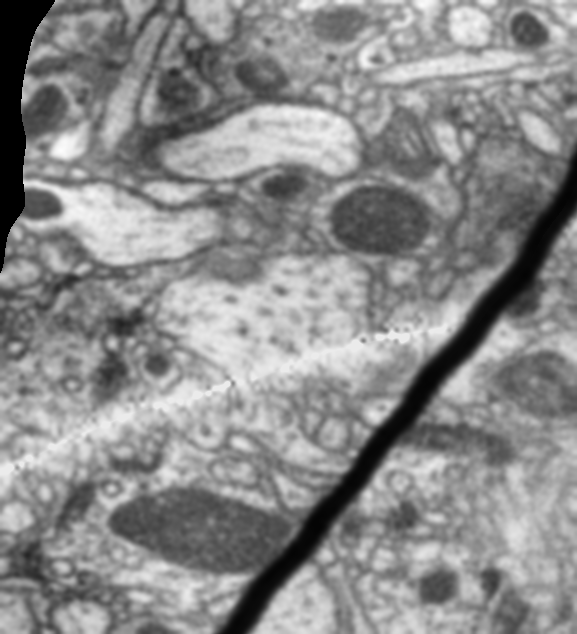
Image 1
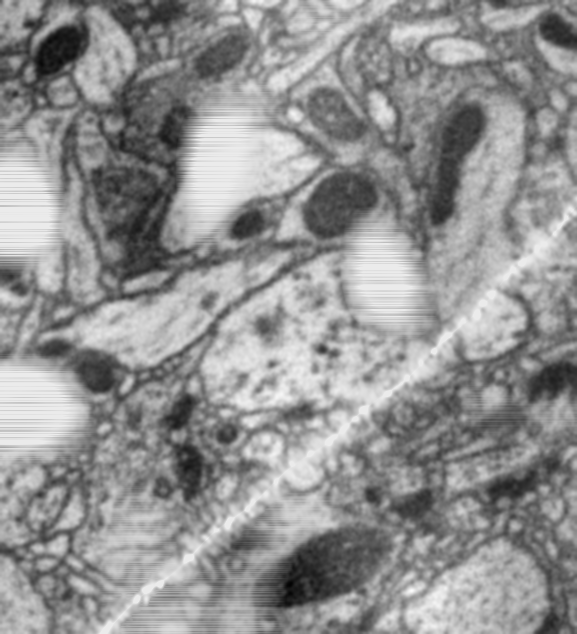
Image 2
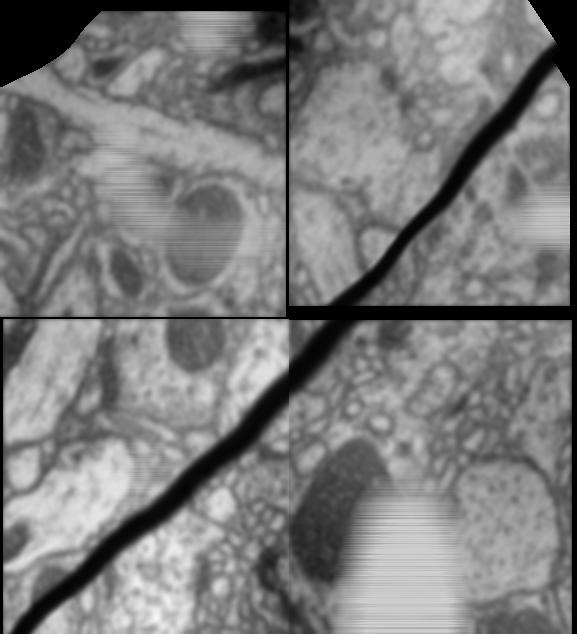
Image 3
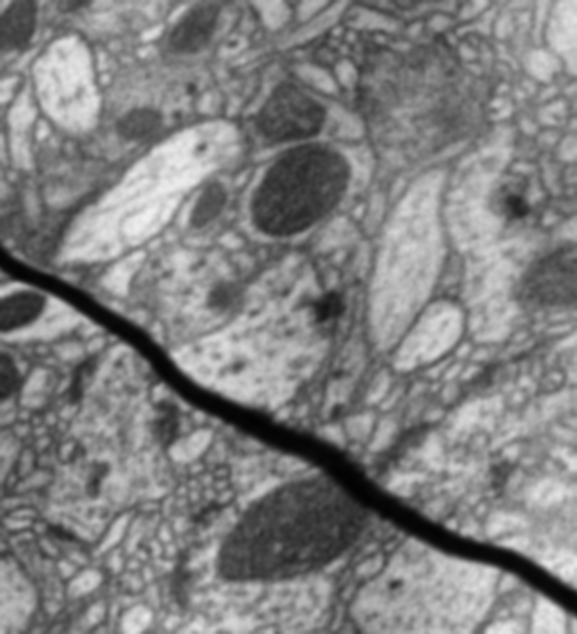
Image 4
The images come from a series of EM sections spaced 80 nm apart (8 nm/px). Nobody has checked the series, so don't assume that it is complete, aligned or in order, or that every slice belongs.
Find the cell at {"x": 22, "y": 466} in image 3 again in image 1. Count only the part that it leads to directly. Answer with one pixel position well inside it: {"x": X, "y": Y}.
{"x": 73, "y": 143}

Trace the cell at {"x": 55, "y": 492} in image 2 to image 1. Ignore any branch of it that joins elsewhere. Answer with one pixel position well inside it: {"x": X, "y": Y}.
{"x": 67, "y": 341}

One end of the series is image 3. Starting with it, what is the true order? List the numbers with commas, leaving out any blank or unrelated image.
3, 4, 1, 2

